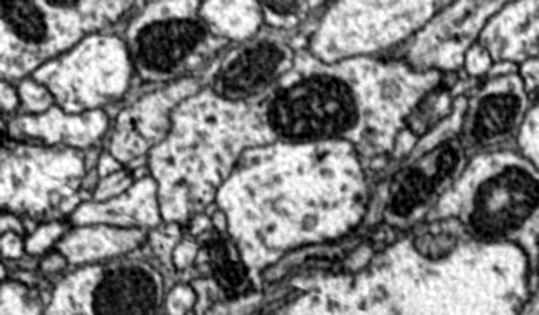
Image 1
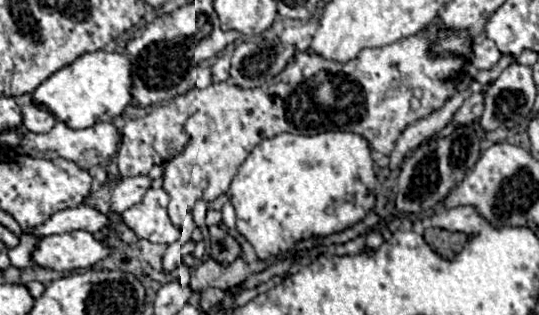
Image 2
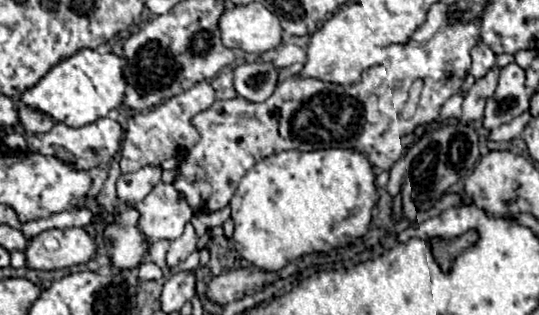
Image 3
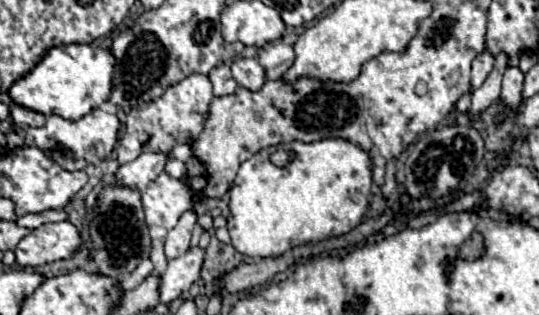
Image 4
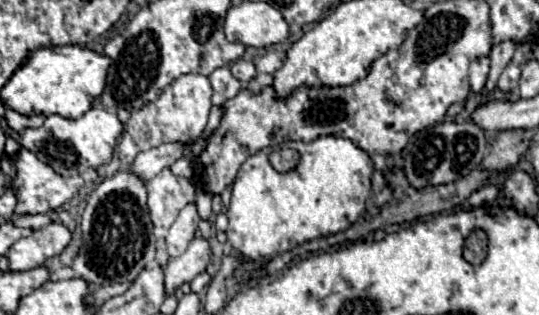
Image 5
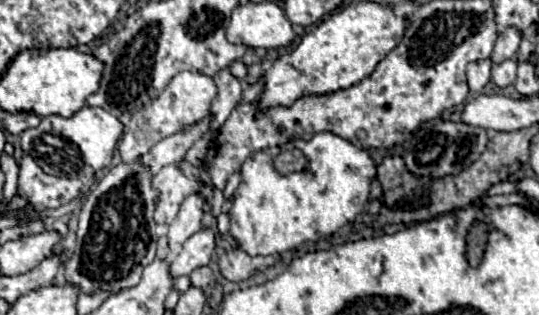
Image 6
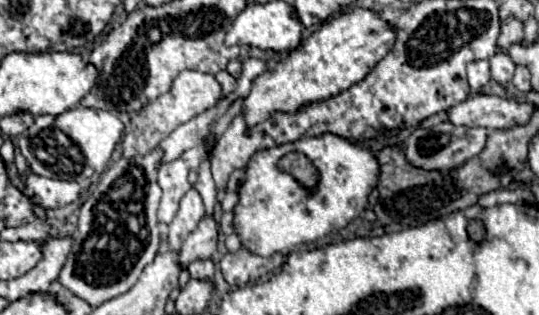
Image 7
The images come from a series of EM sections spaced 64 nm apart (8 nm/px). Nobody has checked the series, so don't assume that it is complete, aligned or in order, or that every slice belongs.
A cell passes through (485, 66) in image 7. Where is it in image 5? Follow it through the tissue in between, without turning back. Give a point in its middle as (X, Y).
(479, 69)

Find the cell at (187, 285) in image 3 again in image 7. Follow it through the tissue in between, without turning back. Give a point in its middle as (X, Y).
(201, 244)

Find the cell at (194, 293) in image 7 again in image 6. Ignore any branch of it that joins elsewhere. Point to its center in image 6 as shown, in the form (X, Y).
(192, 304)

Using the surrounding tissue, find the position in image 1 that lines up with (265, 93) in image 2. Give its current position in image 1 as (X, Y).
(254, 100)

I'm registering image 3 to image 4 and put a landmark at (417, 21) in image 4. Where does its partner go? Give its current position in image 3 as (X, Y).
(415, 14)

